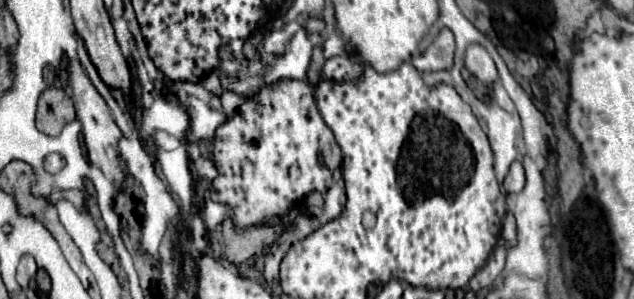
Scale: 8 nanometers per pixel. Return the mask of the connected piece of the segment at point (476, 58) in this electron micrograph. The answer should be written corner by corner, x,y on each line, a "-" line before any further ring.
470,44
470,46
466,48
464,64
466,64
466,68
468,68
476,78
480,78
480,80
486,82
486,84
492,84
494,80
498,80
498,72
496,72
494,60
492,60
490,54
486,52
486,48
482,48
480,44

